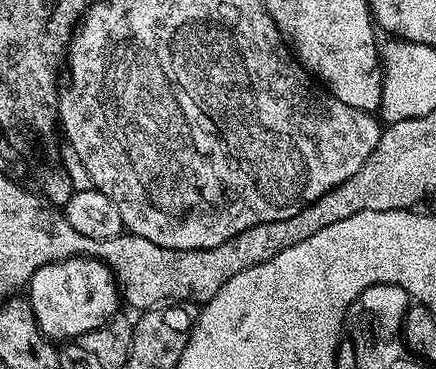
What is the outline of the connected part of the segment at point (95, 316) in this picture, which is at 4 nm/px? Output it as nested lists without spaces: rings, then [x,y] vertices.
[[[68,257],[65,261],[56,261],[39,267],[39,271],[35,271],[35,275],[27,282],[28,289],[27,304],[37,328],[45,334],[46,338],[57,343],[64,343],[87,331],[99,328],[106,319],[118,312],[119,290],[116,280],[112,272],[96,257]]]

